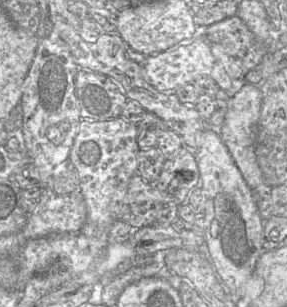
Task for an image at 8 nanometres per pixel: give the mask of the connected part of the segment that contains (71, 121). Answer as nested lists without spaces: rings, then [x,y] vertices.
[[[55,34],[39,38],[33,61],[22,85],[20,104],[24,113],[21,130],[25,141],[25,151],[39,174],[39,184],[37,186],[40,189],[41,186],[47,185],[48,178],[56,167],[69,159],[71,148],[78,133],[82,120],[75,94],[75,76],[78,70],[79,66],[73,61],[66,45]]]

